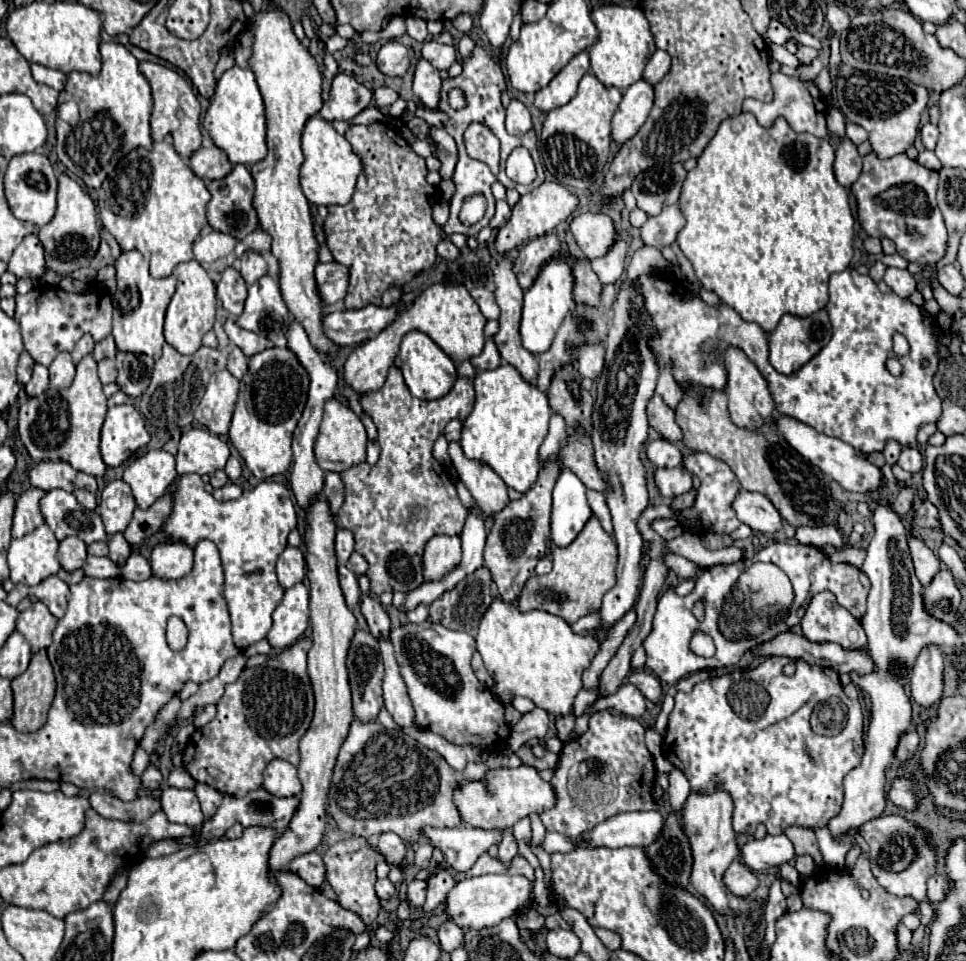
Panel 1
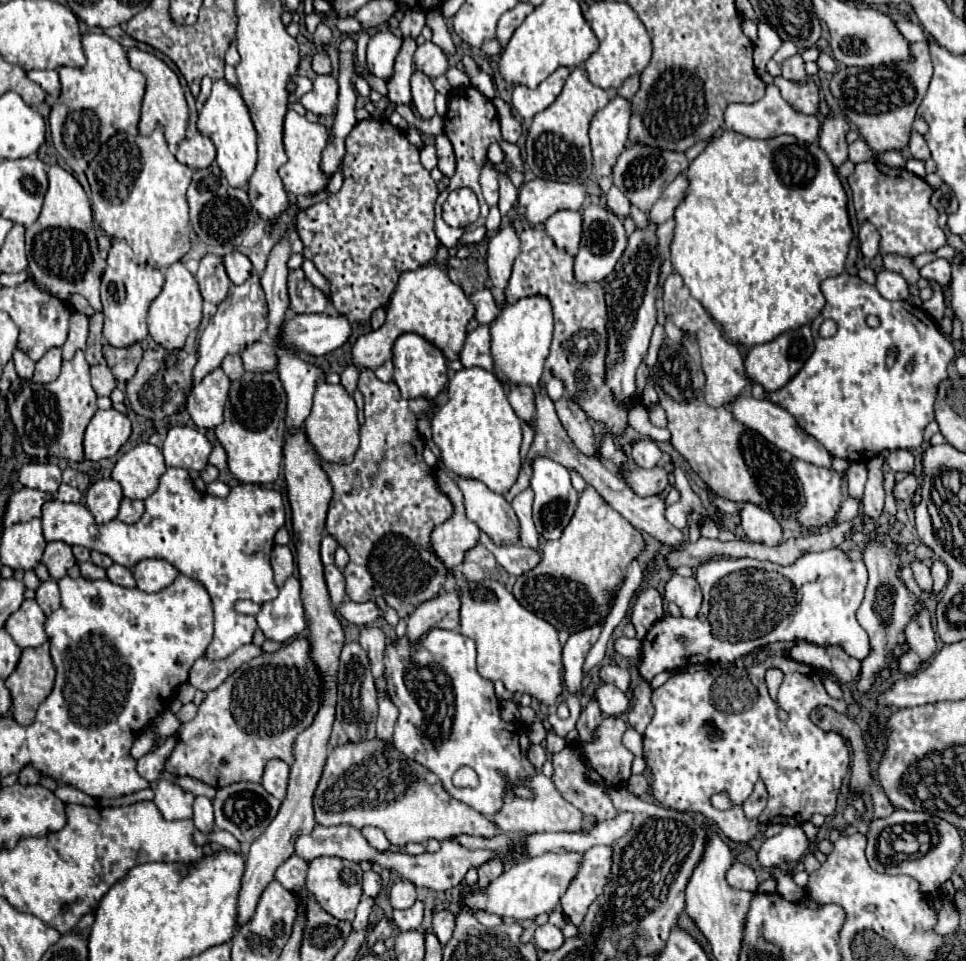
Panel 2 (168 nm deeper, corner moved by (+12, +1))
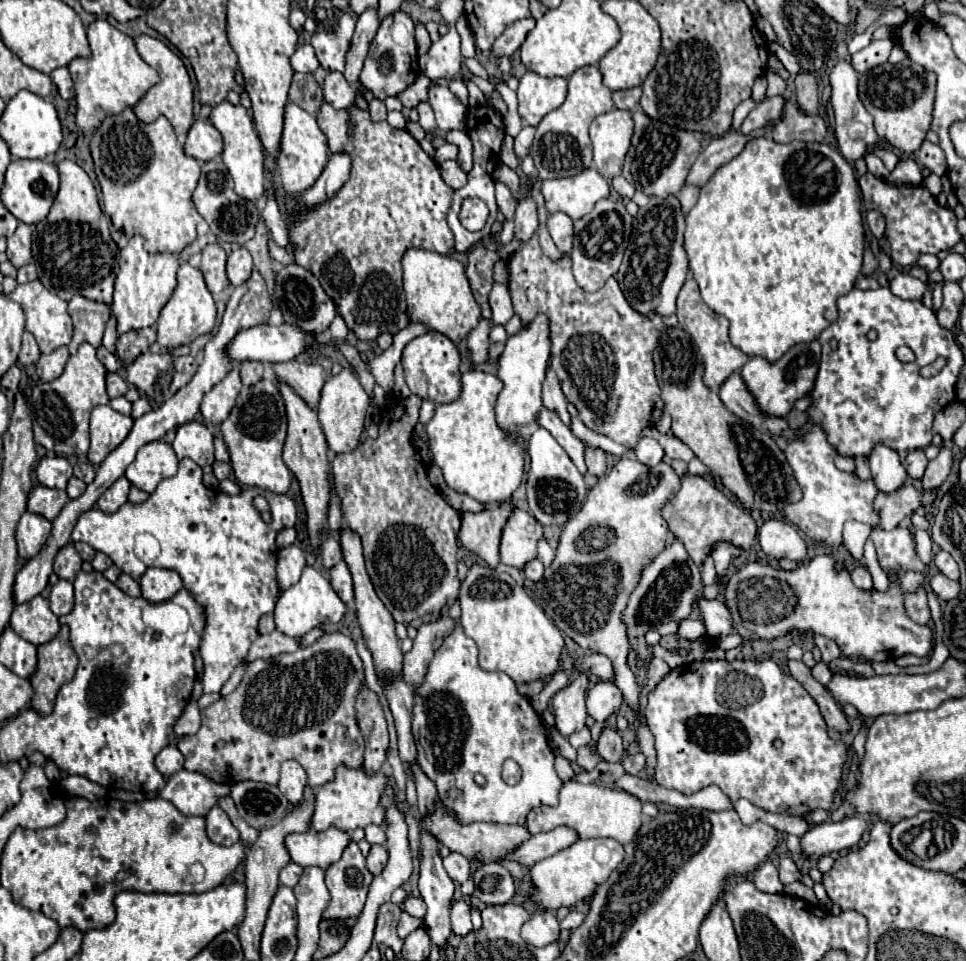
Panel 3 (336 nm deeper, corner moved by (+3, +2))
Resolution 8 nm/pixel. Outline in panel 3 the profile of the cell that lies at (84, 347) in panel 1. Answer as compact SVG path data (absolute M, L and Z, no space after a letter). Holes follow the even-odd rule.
M75 296L69 302L69 316L75 326L75 334L69 344L69 352L75 354L79 344L83 344L83 342L89 342L93 348L99 348L109 314L111 314L109 306L87 300L83 296Z

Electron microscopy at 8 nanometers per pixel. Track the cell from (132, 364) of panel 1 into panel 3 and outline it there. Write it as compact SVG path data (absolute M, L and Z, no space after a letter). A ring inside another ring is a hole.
M141 328L141 330L135 330L131 334L119 336L119 340L117 340L117 356L123 362L131 364L139 354L147 352L153 344L155 344L155 332L151 328Z

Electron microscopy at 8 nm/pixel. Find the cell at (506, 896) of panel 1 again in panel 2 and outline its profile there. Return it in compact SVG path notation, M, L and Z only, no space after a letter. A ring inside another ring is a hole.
M574 851L544 853L540 857L530 857L518 865L506 867L506 871L498 879L494 879L488 889L476 889L474 893L472 889L468 889L468 893L462 897L462 903L500 915L504 919L516 919L516 921L534 919L540 913L552 913L558 907L560 897L566 893L572 879L576 877L582 859L584 855Z

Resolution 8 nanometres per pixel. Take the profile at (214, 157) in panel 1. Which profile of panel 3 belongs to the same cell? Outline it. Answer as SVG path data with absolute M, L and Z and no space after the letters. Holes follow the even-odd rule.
M195 120L185 140L185 154L199 162L207 162L217 158L221 152L223 152L223 138L219 130L211 122Z

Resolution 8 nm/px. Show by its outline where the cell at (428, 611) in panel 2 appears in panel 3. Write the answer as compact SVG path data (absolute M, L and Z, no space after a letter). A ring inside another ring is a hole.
M441 616L431 624L421 624L417 628L417 638L413 640L413 648L403 656L403 676L413 688L417 688L427 672L431 656L441 646L443 638L449 636L457 626L457 620L449 616Z

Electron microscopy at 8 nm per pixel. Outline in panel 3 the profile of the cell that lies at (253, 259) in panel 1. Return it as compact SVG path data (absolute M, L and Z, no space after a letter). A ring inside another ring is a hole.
M237 248L229 254L227 258L227 276L231 286L239 286L243 284L243 280L247 280L247 276L251 276L253 270L253 260L251 254L247 252L247 248Z

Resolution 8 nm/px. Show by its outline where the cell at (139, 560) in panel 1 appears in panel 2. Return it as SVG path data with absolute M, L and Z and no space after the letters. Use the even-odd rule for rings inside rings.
M114 563L114 565L108 567L106 571L108 571L108 579L110 579L112 583L116 583L116 585L120 585L120 587L128 587L128 589L136 587L136 581L134 581L130 569L126 569L126 567Z

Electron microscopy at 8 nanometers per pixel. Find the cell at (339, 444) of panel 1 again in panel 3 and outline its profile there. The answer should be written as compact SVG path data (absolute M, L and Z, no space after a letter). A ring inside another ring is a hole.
M345 368L341 374L331 376L325 382L325 386L321 390L317 414L319 414L319 422L321 422L321 428L325 432L327 444L335 454L347 454L359 446L367 406L369 406L369 394L363 390L363 386L359 384L357 376L351 370Z

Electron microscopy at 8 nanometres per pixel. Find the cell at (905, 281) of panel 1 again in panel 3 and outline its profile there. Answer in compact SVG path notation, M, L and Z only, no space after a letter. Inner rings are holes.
M907 272L897 274L897 276L889 282L889 288L891 288L891 292L893 292L895 296L899 296L899 298L903 298L903 300L921 300L923 292L927 290L927 286L925 286L921 280L917 280L915 276L911 276L911 274L907 274Z

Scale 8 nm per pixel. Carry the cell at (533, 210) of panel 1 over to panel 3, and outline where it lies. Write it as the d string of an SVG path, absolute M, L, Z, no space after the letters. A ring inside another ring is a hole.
M585 170L573 178L545 180L541 192L549 214L565 212L579 220L593 210L597 200L609 196L609 184L597 170Z

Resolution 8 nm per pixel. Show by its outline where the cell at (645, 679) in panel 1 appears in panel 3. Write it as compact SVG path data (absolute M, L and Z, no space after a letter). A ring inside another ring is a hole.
M585 654L577 660L577 668L587 668L591 674L597 674L601 680L615 680L615 670L611 660L603 654Z

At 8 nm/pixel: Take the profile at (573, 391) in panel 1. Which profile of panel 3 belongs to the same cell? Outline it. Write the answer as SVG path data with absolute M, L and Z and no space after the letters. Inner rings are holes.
M585 446L585 462L587 462L587 468L591 474L595 476L601 476L605 472L605 452L599 450L599 448L589 448Z

